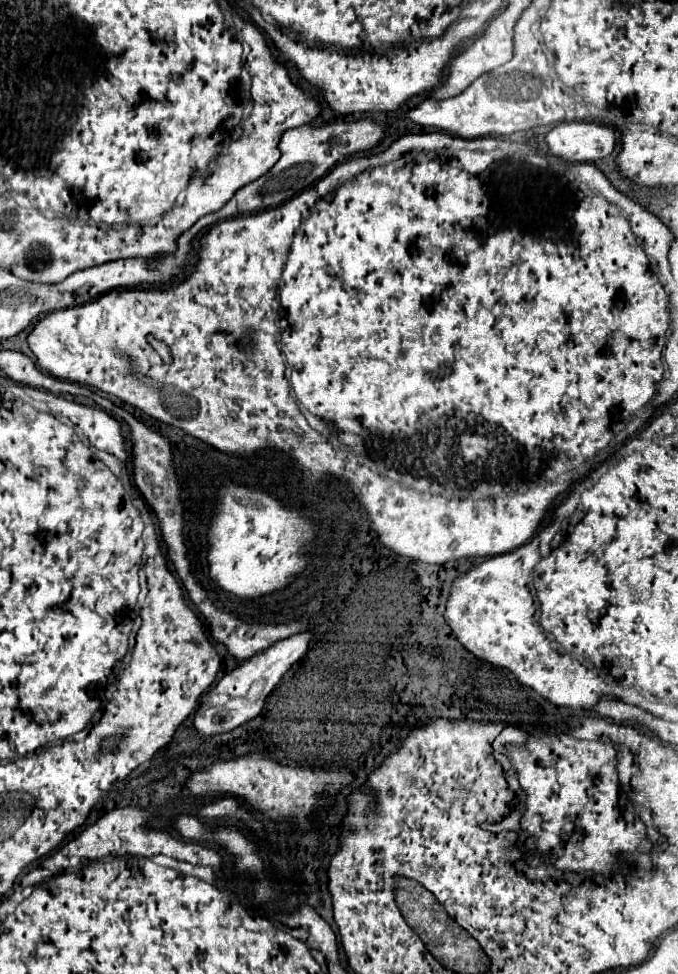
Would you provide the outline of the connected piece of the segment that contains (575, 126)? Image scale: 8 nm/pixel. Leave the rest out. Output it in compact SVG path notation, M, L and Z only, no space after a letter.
M563 121L545 135L545 143L557 157L573 163L589 163L603 159L613 151L615 133L597 123Z

